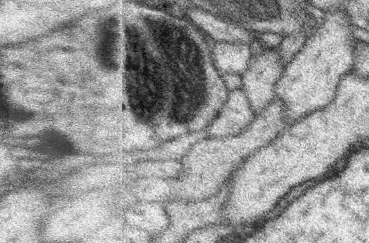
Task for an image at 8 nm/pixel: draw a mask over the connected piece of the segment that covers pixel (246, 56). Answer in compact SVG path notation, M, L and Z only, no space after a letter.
M217 41L214 46L215 62L225 78L229 74L243 75L256 53L255 48L245 43Z

